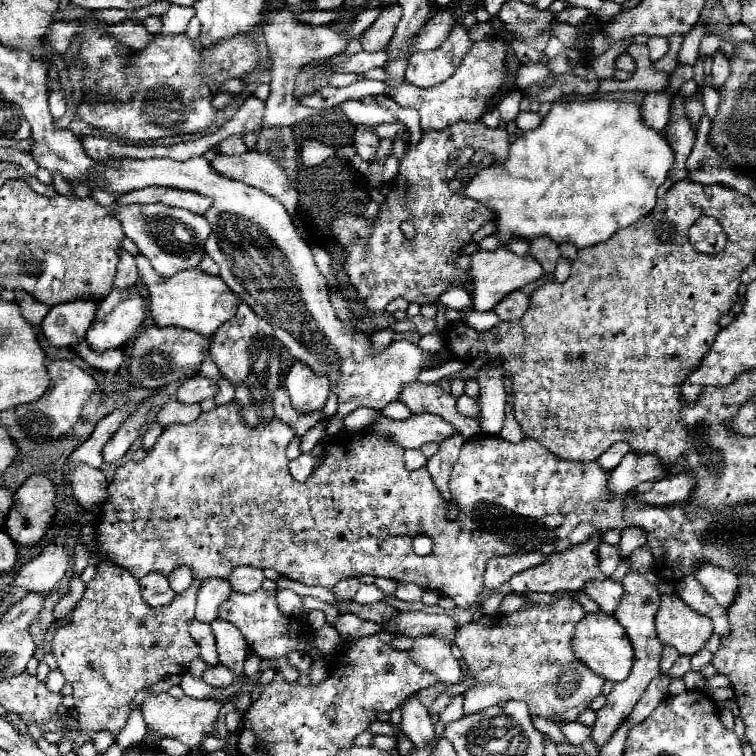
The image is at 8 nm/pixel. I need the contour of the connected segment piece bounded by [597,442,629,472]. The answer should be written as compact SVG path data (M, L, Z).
M615 442L607 452L601 454L601 458L597 462L603 466L603 470L609 470L611 472L623 460L623 456L627 452L629 452L629 444L627 442Z

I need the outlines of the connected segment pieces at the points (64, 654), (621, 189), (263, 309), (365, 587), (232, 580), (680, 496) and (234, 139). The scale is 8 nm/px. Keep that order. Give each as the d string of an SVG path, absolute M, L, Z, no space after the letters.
M111 562L97 564L95 578L87 584L83 598L69 612L69 618L59 620L59 626L55 628L53 642L51 642L51 652L57 658L59 670L63 672L67 682L73 686L77 728L81 732L89 734L89 732L107 730L113 736L117 736L127 724L131 702L139 690L159 680L165 680L167 676L187 672L191 660L199 656L199 646L197 642L193 642L187 630L195 616L199 586L201 582L193 580L189 590L185 590L185 594L177 594L171 604L163 608L151 608L141 598L139 580L133 578L129 572L125 572L125 568Z
M591 100L591 102L555 102L551 112L543 118L541 126L535 128L535 130L529 130L525 132L523 136L519 136L513 144L511 144L511 150L509 150L509 158L501 164L493 164L493 166L487 166L483 170L479 170L471 182L467 184L465 188L465 196L483 204L483 206L489 206L489 210L493 210L495 214L495 224L497 224L497 238L501 238L501 246L507 248L509 242L513 238L523 238L523 240L533 240L533 238L539 238L539 236L547 236L551 238L555 244L563 244L563 242L571 242L575 244L577 248L587 248L587 246L593 246L593 244L599 244L599 242L605 242L607 238L611 238L619 228L627 228L631 224L635 224L639 218L643 218L645 214L649 214L653 208L655 208L655 194L657 194L657 188L665 182L667 174L669 174L669 168L673 164L673 150L671 146L667 144L667 140L647 128L643 124L643 120L639 118L639 106L633 104L633 102L615 102L615 100Z
M203 156L183 162L169 158L127 158L121 162L99 164L89 178L95 178L97 184L111 194L125 194L147 186L165 186L193 190L213 198L213 206L205 212L211 224L205 252L219 264L219 276L225 284L255 314L273 326L275 336L293 354L293 358L297 362L305 362L305 366L315 374L329 378L331 390L335 390L339 400L337 414L327 424L327 432L333 438L345 430L343 420L353 410L361 406L383 410L389 402L399 400L401 386L417 380L423 364L433 360L435 354L423 352L407 340L391 342L383 352L373 354L371 338L353 330L347 322L341 322L327 300L327 290L317 290L327 288L327 280L317 270L311 246L301 238L301 234L297 234L297 228L283 204L253 186L219 176Z
M361 584L361 588L357 590L357 594L353 596L355 602L359 604L375 604L375 602L383 602L387 596L375 586L375 584Z
M239 566L237 570L233 570L233 574L229 574L227 580L235 592L249 594L261 588L265 576L263 576L263 570L257 570L251 566Z
M685 472L655 482L651 492L637 494L637 498L655 506L665 506L671 502L683 502L689 498L689 494L693 494L693 474Z
M231 136L231 138L223 140L223 142L217 146L217 152L233 156L233 154L243 154L243 152L247 152L247 146L243 144L243 138L241 138L241 136Z

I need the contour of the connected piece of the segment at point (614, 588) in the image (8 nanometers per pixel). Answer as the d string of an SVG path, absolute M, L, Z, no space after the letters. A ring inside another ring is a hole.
M607 578L607 580L603 580L603 582L589 582L589 584L583 588L583 592L585 592L591 600L595 600L605 614L613 614L613 612L617 610L619 602L621 602L623 586L621 586L619 582L615 582L615 580L611 580L611 578Z

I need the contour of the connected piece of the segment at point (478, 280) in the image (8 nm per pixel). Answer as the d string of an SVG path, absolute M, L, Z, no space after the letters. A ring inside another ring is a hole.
M479 250L475 254L471 254L471 266L469 266L469 274L471 274L471 284L473 284L473 306L475 310L493 310L501 298L505 298L507 294L511 294L513 290L523 288L525 284L541 278L543 270L541 264L529 254L527 256L517 256L511 250L495 250L495 252L485 252Z

